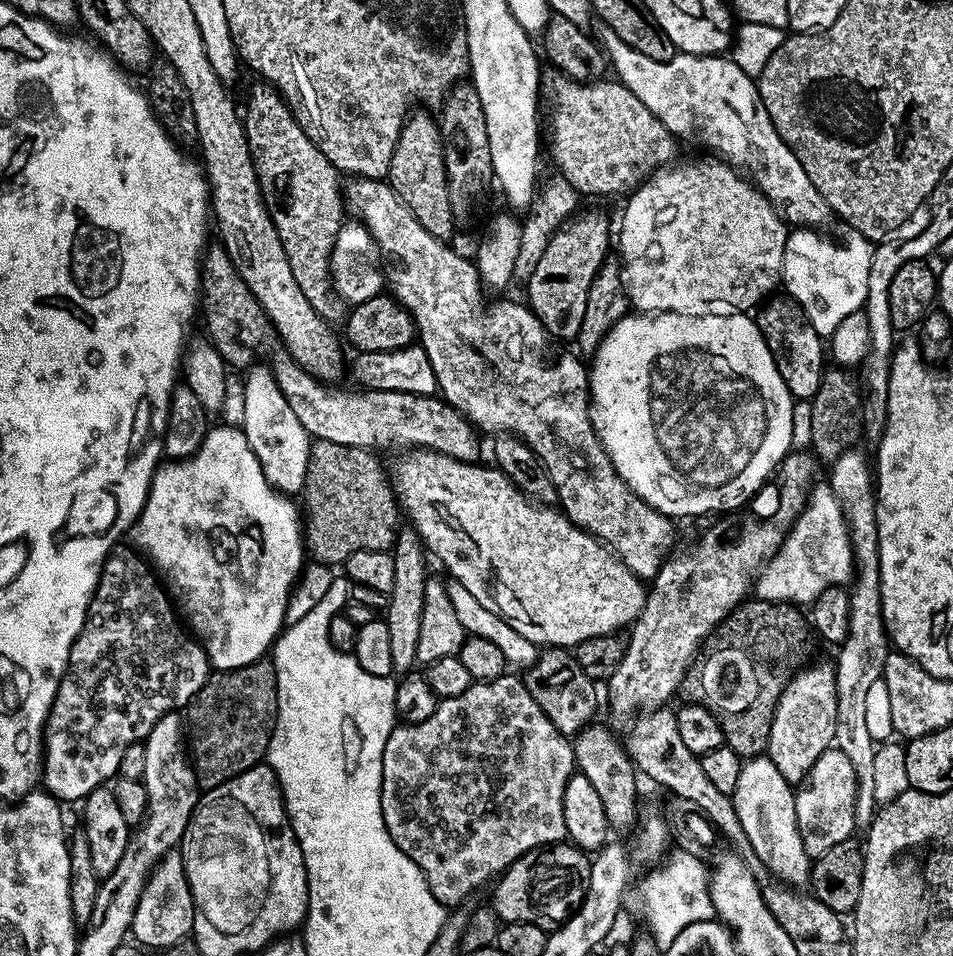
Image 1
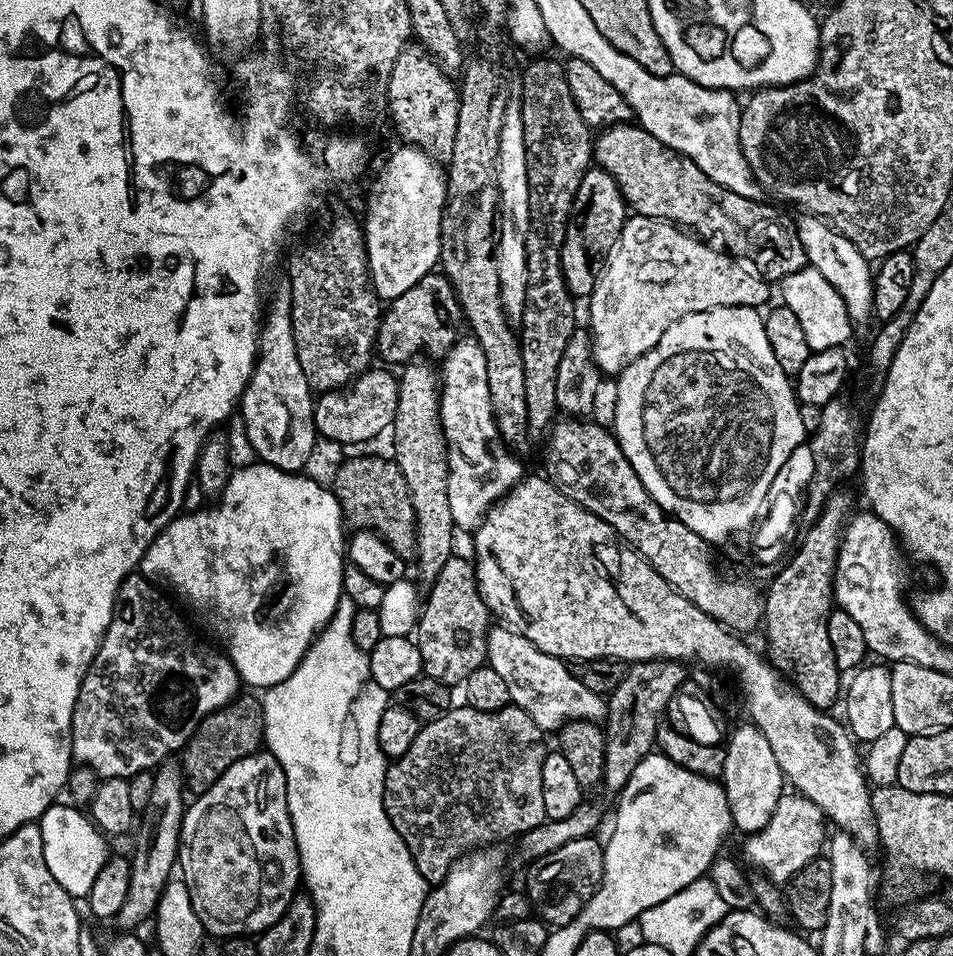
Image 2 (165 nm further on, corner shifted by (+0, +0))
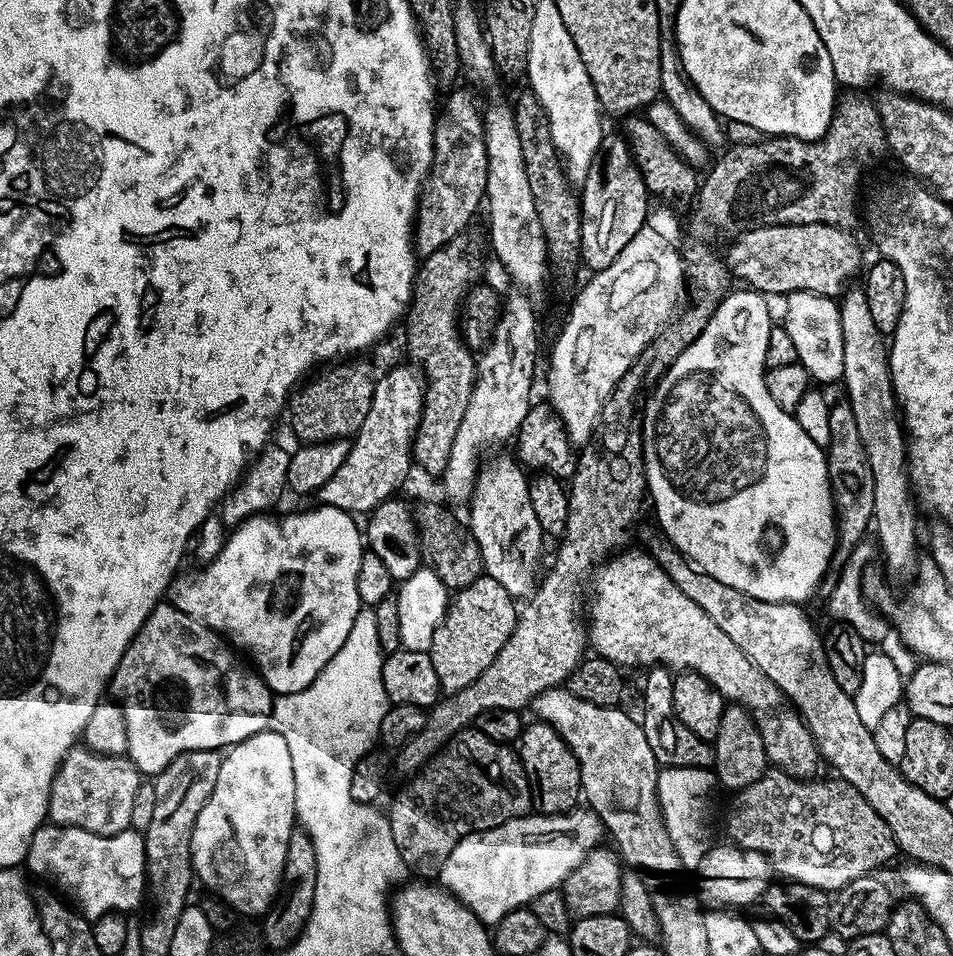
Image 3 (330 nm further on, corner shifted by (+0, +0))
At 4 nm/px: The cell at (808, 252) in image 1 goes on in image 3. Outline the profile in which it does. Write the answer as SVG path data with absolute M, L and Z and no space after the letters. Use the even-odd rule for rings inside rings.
M789 292L787 293L785 300L788 301L786 301L784 304L784 320L782 320L782 326L788 331L790 338L794 342L794 350L796 351L797 361L800 365L802 365L802 367L804 367L804 369L808 371L809 377L811 377L815 383L816 380L820 384L832 384L835 382L835 380L837 383L837 381L839 381L844 374L844 343L842 342L842 322L840 321L839 303L837 303L833 297L823 296L822 294L814 294L813 292Z

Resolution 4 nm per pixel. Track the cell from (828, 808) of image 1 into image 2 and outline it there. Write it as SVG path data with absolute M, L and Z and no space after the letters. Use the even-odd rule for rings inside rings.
M781 795L770 822L766 822L766 826L761 832L751 833L745 839L748 841L744 844L745 857L743 856L743 859L749 865L752 863L760 871L757 873L763 874L777 886L787 885L789 878L798 874L798 870L802 870L802 866L806 866L811 860L815 860L821 855L826 844L824 811L806 796L788 795Z

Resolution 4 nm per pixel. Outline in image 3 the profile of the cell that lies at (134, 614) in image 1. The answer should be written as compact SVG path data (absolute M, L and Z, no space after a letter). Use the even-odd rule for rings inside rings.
M171 602L154 606L122 654L110 681L111 699L120 705L126 718L126 755L145 777L159 776L170 762L174 762L174 758L178 758L178 754L194 750L227 750L269 727L274 693L255 671L247 672L242 665L236 664L231 651L233 649L211 628L187 616Z

